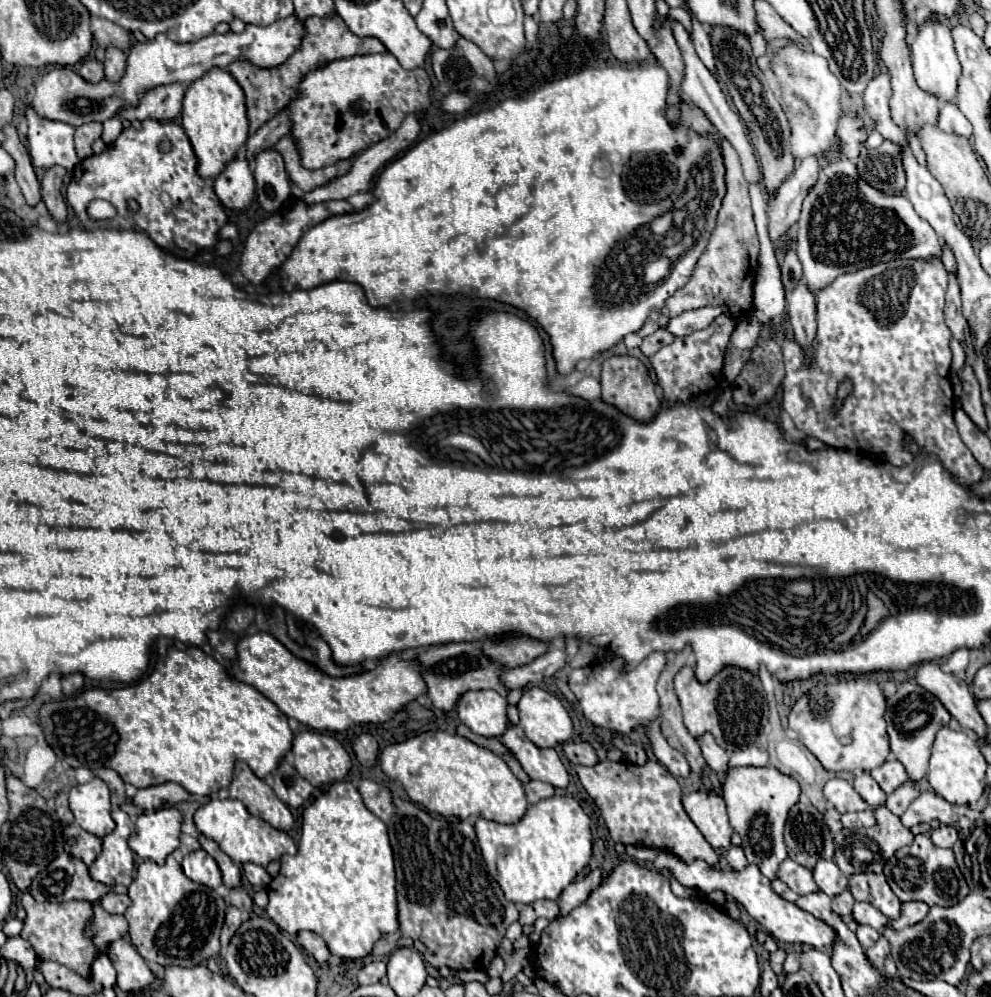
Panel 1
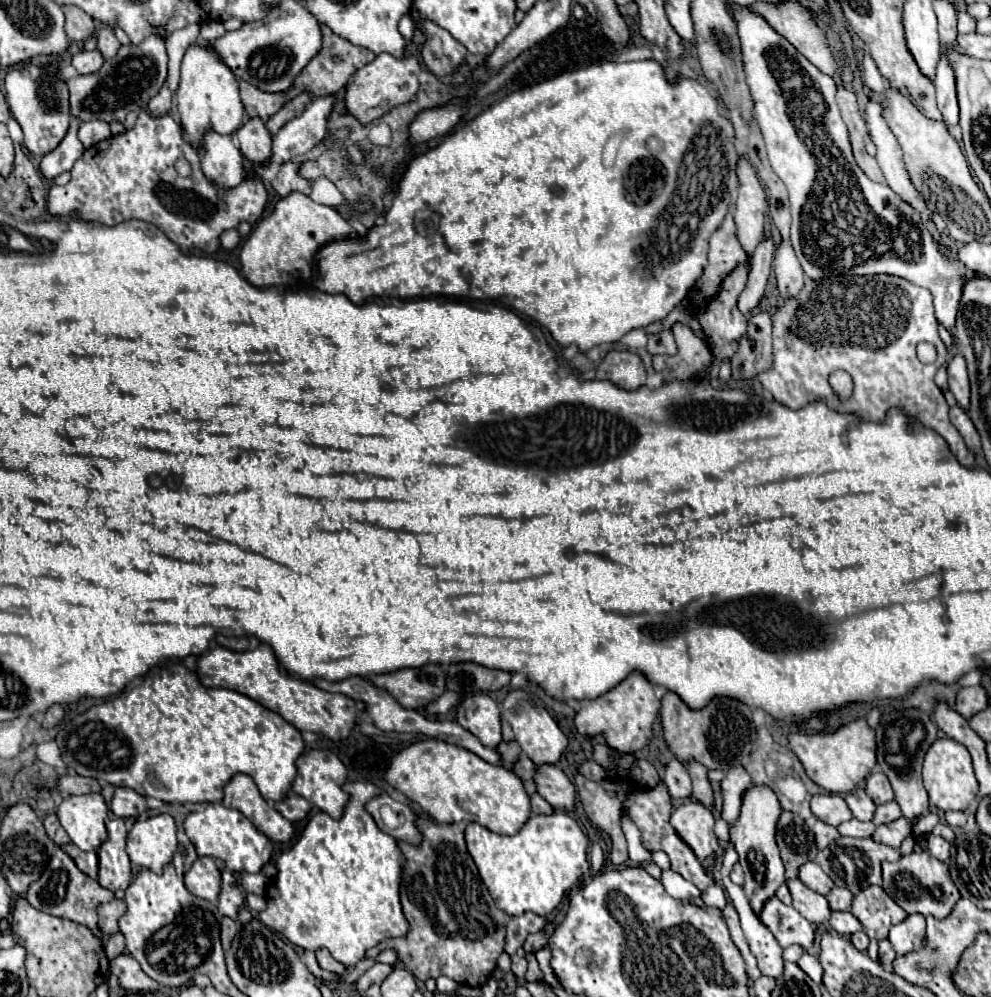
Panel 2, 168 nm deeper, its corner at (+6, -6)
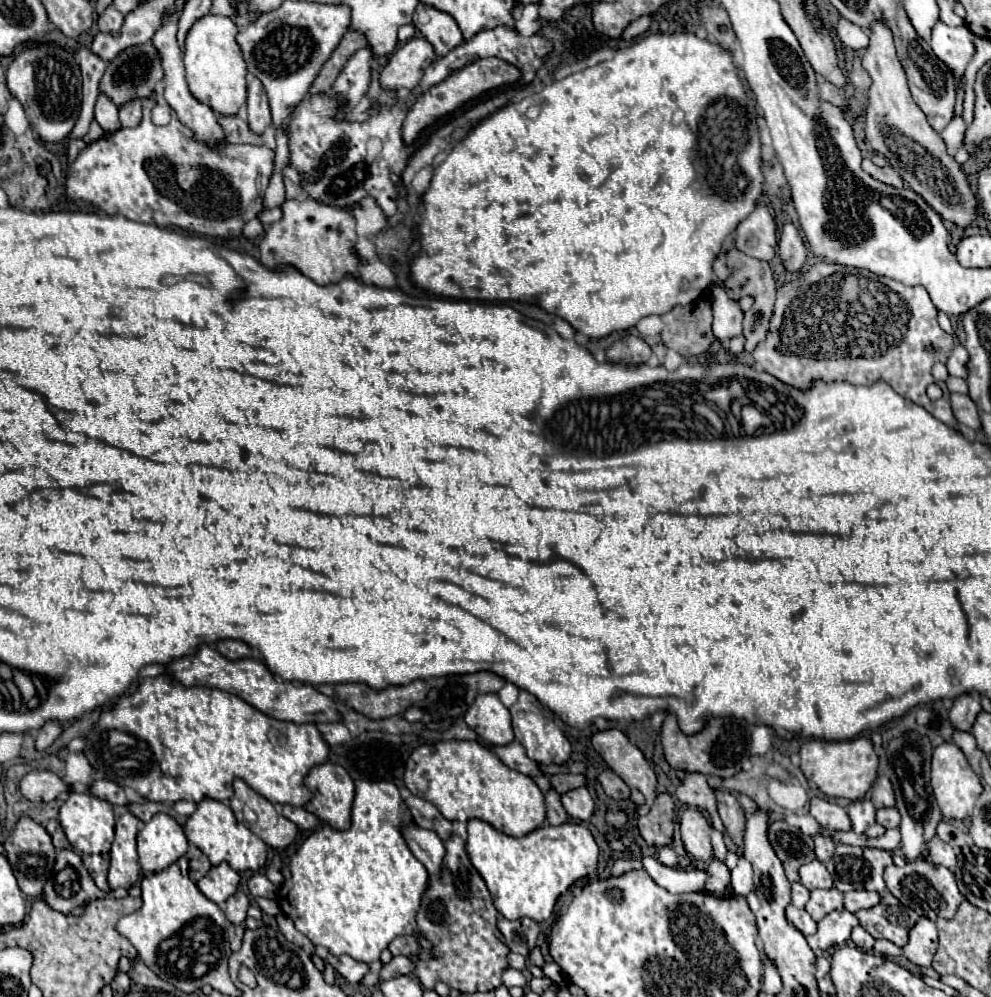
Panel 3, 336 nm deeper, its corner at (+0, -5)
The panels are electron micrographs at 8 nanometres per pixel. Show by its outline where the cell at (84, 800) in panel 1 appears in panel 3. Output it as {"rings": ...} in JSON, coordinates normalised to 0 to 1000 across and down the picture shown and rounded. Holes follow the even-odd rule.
{"rings":[[[71,796],[67,804],[61,808],[61,828],[65,830],[75,853],[83,857],[103,857],[109,855],[115,843],[115,816],[113,808],[107,802],[95,800],[93,796]]]}

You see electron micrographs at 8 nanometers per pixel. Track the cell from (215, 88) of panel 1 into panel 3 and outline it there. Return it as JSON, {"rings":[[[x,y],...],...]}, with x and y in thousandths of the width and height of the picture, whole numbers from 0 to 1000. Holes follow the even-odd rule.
{"rings":[[[208,14],[200,18],[188,34],[186,42],[186,66],[192,92],[202,102],[208,102],[216,112],[238,114],[248,102],[248,64],[244,50],[238,42],[240,26],[234,18],[222,14]]]}

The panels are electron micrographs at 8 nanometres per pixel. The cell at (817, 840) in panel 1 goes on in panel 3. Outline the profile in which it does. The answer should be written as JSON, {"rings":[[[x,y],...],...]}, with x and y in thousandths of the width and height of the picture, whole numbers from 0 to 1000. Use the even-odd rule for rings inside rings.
{"rings":[[[779,824],[775,828],[775,843],[791,867],[793,879],[797,885],[805,885],[805,871],[821,863],[821,843],[819,839],[807,835],[805,830],[793,824]]]}

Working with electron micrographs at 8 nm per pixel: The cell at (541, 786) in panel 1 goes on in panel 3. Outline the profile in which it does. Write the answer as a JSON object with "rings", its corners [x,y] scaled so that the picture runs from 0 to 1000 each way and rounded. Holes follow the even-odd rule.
{"rings":[[[555,792],[551,794],[551,820],[553,820],[553,826],[555,828],[563,828],[563,826],[569,826],[573,824],[573,816],[565,804],[565,796]]]}

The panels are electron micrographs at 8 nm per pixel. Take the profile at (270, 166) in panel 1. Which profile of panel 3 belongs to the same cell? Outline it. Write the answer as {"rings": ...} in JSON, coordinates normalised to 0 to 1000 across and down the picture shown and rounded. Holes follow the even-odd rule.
{"rings":[[[252,78],[250,82],[250,124],[258,134],[264,134],[272,122],[272,106],[270,106],[270,98],[268,98],[268,90],[264,86],[264,82],[260,78]]]}

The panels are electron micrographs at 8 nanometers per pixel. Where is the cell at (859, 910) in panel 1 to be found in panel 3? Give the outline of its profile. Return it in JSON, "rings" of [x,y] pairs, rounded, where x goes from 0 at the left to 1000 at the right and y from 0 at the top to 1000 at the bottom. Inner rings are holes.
{"rings":[[[838,915],[825,925],[825,935],[814,940],[814,945],[822,955],[850,949],[858,941],[862,929],[866,929],[866,921],[860,915]]]}

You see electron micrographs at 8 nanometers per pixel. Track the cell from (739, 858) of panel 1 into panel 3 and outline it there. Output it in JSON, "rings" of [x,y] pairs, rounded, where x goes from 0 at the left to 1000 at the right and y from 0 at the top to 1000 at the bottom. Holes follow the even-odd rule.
{"rings":[[[747,861],[743,871],[737,877],[739,877],[737,889],[741,891],[741,895],[745,899],[753,899],[761,889],[759,887],[759,869],[757,869],[757,865],[753,865],[753,861]]]}

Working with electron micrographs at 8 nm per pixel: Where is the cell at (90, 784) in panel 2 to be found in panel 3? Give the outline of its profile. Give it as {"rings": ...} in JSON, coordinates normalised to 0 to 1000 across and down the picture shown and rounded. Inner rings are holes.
{"rings":[[[32,772],[20,782],[20,794],[34,804],[50,804],[69,792],[69,786],[48,772]]]}

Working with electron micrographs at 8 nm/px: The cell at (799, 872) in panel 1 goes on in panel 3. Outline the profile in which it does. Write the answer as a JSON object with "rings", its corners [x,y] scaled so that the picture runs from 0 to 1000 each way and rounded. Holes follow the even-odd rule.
{"rings":[[[838,891],[838,893],[819,893],[817,895],[817,905],[813,907],[813,915],[821,923],[829,923],[840,913],[852,913],[850,899],[852,897],[848,893],[844,893],[844,891]]]}

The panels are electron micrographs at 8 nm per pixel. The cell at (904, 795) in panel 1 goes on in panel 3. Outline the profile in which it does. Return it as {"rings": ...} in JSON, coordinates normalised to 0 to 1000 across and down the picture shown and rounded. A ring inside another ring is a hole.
{"rings":[[[888,810],[888,812],[884,812],[884,824],[890,826],[894,832],[896,830],[906,830],[908,816],[906,816],[904,810]]]}

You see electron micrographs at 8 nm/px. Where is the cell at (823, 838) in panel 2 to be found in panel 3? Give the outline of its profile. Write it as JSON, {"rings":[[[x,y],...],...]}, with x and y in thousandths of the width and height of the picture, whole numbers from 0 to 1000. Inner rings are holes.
{"rings":[[[834,839],[821,841],[821,855],[823,855],[823,861],[827,865],[834,865],[842,857],[842,851],[844,851],[844,847],[840,841],[834,841]]]}

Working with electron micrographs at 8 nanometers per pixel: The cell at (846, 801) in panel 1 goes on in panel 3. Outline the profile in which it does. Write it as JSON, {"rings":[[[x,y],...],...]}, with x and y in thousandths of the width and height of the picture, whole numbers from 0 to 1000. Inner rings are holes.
{"rings":[[[819,800],[817,816],[834,832],[858,832],[858,820],[856,820],[854,812],[842,804],[836,804],[831,800]]]}

